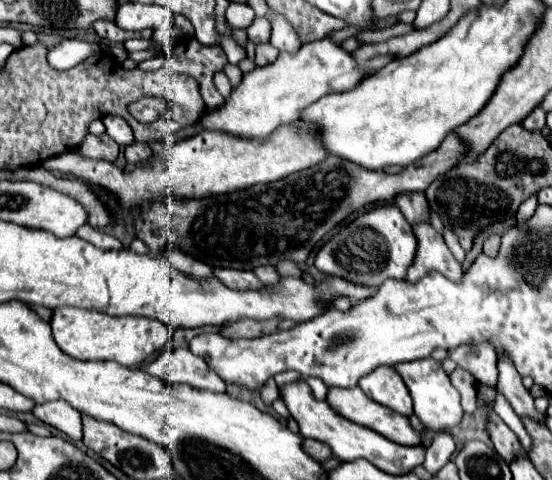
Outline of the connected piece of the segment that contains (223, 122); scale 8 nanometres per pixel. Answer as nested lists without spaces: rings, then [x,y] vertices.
[[[328,37],[304,43],[296,53],[280,53],[270,65],[256,67],[242,75],[242,81],[232,87],[222,107],[204,111],[200,125],[204,129],[222,131],[240,139],[264,139],[276,127],[298,119],[298,111],[318,101],[322,95],[348,91],[364,77],[364,69],[356,65],[352,55]]]

